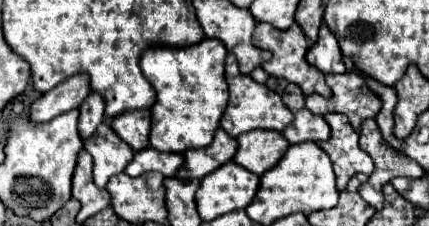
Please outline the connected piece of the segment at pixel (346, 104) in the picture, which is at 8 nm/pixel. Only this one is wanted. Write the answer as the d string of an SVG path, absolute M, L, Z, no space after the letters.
M346 71L342 75L330 73L326 75L326 83L332 89L332 99L324 99L316 93L306 97L306 107L316 115L344 113L360 133L362 121L376 117L382 109L380 99L366 87L364 79L356 71Z

